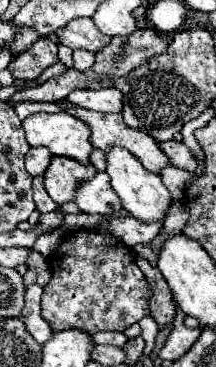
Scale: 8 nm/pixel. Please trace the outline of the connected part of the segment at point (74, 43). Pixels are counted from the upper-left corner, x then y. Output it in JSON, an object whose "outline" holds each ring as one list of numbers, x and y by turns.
{"outline":[[78,17,70,21,66,27,58,29,56,35,60,37,60,43,70,49,88,49,94,53,110,43,110,37,100,33,90,17]]}

